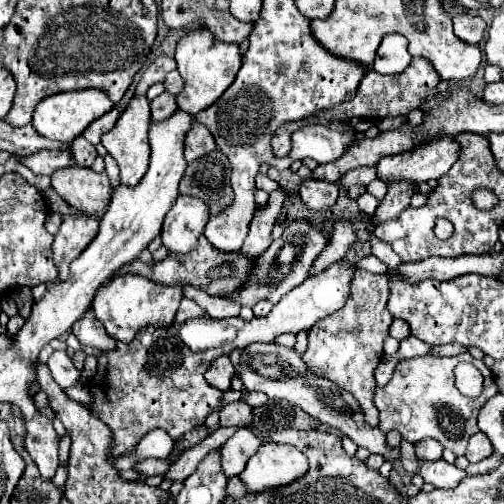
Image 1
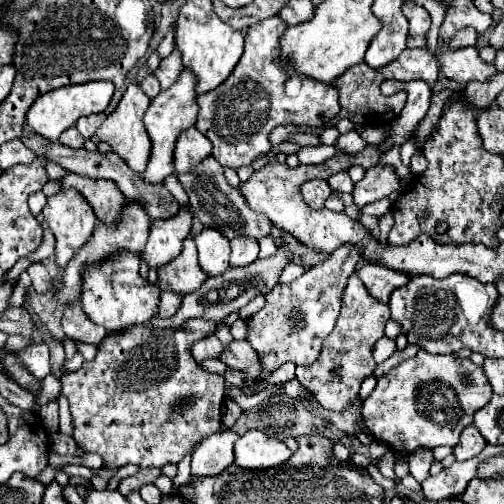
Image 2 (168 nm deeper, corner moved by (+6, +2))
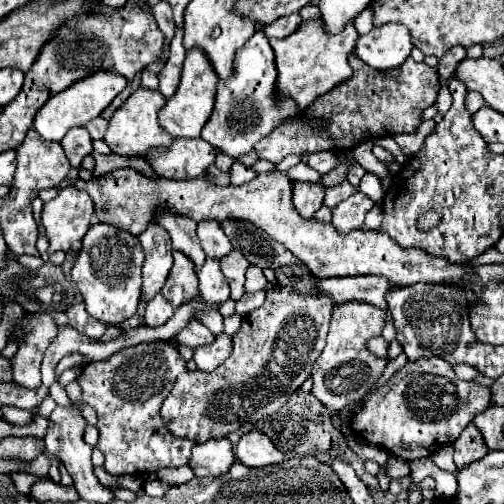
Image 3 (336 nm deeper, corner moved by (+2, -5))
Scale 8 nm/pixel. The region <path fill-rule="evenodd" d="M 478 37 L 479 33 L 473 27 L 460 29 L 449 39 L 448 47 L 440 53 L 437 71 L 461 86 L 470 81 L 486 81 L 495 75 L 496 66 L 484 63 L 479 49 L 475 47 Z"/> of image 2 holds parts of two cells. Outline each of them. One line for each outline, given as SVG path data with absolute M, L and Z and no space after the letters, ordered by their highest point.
M464 27L454 34L452 39L449 39L449 42L447 42L448 48L455 50L469 46L476 46L478 37L479 33L477 33L476 29L473 29L473 27Z
M475 46L455 50L446 47L440 53L438 62L437 71L461 86L470 81L486 81L497 73L494 64L484 63L480 58L479 49Z

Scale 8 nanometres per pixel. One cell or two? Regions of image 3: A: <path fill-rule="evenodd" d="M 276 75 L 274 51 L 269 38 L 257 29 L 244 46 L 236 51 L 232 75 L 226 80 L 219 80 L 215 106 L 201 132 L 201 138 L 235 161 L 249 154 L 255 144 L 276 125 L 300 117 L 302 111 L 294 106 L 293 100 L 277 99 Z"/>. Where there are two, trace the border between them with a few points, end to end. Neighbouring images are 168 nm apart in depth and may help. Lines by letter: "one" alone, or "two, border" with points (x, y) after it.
A: one

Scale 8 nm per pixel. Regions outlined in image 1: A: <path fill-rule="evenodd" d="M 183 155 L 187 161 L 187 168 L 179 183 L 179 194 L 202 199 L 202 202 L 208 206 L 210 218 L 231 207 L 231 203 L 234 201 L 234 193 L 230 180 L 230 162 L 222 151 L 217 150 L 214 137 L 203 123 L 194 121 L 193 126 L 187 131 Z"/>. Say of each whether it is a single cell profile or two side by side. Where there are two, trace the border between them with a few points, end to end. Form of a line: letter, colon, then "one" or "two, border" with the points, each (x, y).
A: two, border (216, 150), (214, 149), (187, 164)

